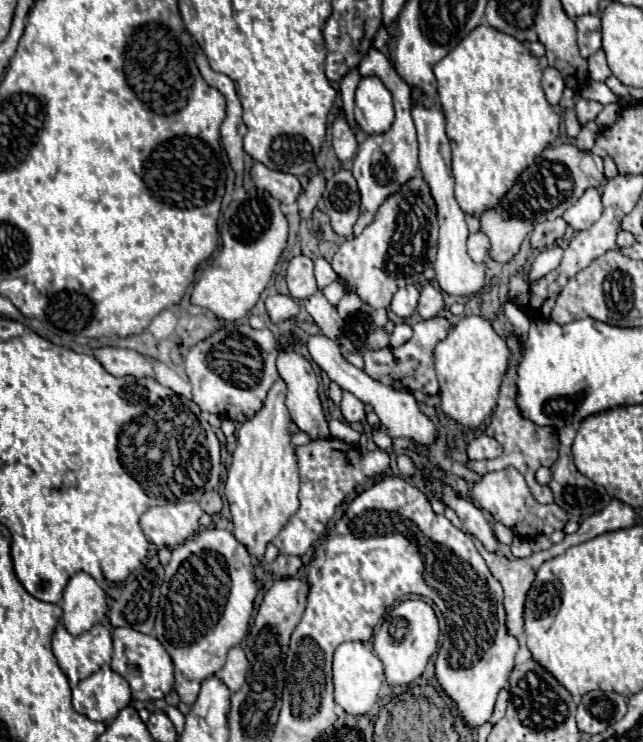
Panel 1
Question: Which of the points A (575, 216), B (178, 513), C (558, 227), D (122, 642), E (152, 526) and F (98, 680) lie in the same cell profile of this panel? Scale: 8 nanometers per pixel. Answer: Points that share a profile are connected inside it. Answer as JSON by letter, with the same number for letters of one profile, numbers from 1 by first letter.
{"A":1,"B":2,"C":3,"D":4,"E":2,"F":5}

